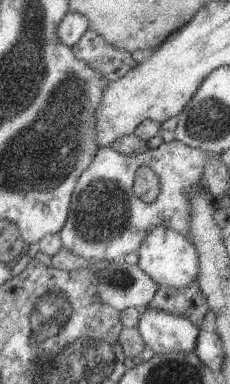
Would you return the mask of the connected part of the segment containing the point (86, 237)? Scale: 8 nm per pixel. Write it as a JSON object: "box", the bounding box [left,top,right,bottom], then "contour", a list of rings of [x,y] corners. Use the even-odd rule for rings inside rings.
{"box":[58,139,205,266],"contour":[[[177,139],[163,142],[157,148],[134,155],[115,152],[109,145],[99,147],[93,155],[92,161],[79,175],[73,187],[67,218],[63,228],[58,232],[62,246],[69,250],[71,254],[82,256],[99,266],[104,262],[122,260],[122,257],[128,252],[135,253],[143,237],[157,225],[176,230],[188,238],[190,206],[186,192],[193,183],[201,180],[205,162],[205,151],[188,147]],[[141,165],[148,166],[158,176],[160,188],[157,198],[151,204],[137,198],[131,189],[133,178],[135,178],[135,170]]]}

